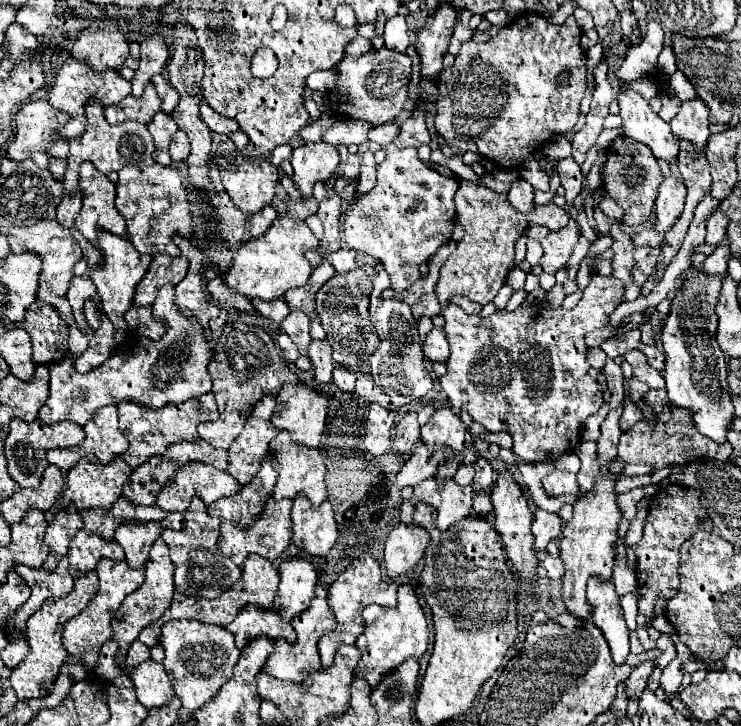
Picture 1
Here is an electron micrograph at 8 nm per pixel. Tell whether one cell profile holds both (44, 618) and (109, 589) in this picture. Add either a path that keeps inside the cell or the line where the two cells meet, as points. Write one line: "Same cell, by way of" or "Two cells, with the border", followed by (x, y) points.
Two cells, with the border (68, 651), (64, 648), (61, 641), (64, 624), (70, 618), (82, 612), (88, 605), (88, 602), (96, 595), (99, 588), (99, 580), (95, 570)

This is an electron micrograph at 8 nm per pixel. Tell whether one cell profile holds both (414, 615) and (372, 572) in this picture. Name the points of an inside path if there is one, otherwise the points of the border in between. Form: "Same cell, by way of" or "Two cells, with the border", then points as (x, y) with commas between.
Two cells, with the border (355, 645), (357, 637), (364, 631), (365, 622), (362, 618), (364, 608), (370, 604), (395, 607), (397, 605), (399, 585)

